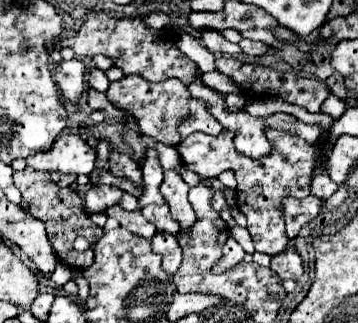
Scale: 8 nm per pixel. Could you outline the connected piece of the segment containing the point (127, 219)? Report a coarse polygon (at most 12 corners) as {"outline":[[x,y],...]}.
{"outline":[[111,208],[123,228],[151,238],[157,230],[139,210]]}

